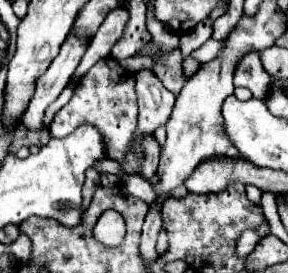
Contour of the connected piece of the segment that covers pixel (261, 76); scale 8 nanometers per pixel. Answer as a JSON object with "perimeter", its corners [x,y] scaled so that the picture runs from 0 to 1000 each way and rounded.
{"perimeter":[[[851,198],[844,227],[816,242],[816,315],[865,322],[899,366],[920,359],[927,322],[941,315],[941,278],[913,256],[899,198]]]}

